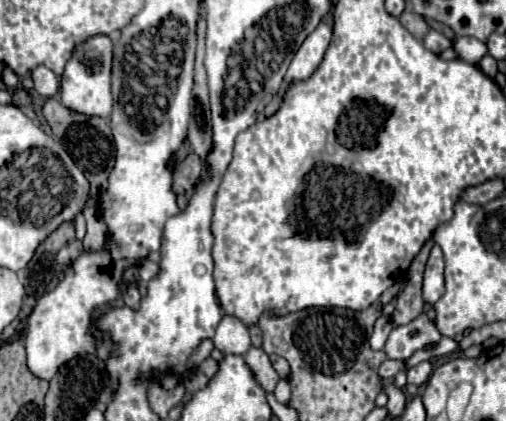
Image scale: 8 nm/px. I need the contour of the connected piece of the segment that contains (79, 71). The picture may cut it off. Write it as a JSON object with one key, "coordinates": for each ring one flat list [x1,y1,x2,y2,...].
{"coordinates":[[95,34,83,44,75,46,71,60,65,66,61,76,61,102,63,106,87,114,87,116,109,116,111,114,111,60,113,60,113,42,109,36]]}

